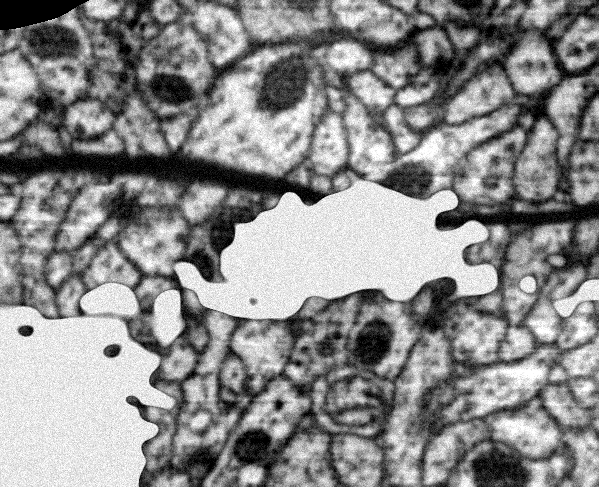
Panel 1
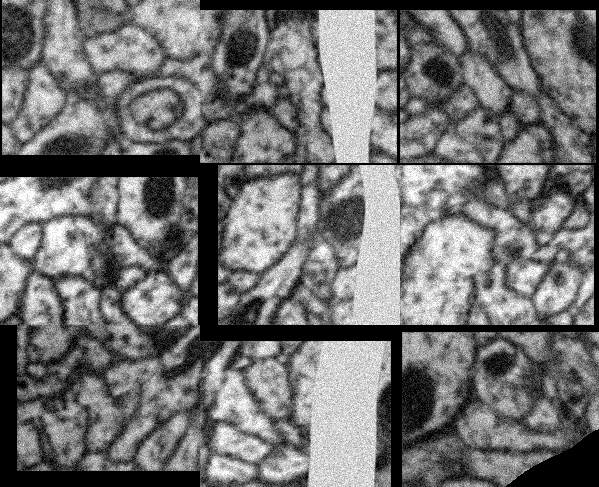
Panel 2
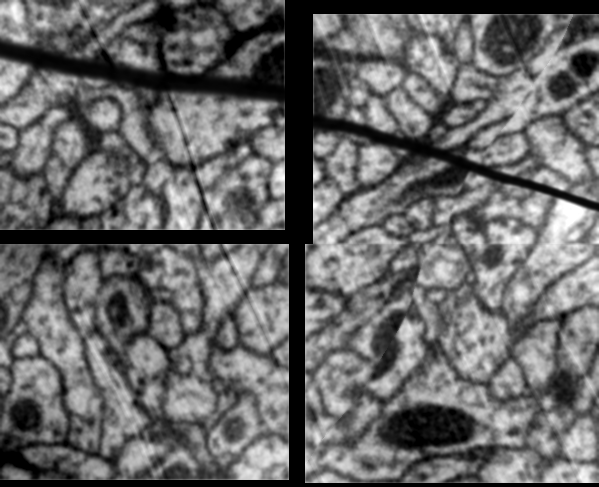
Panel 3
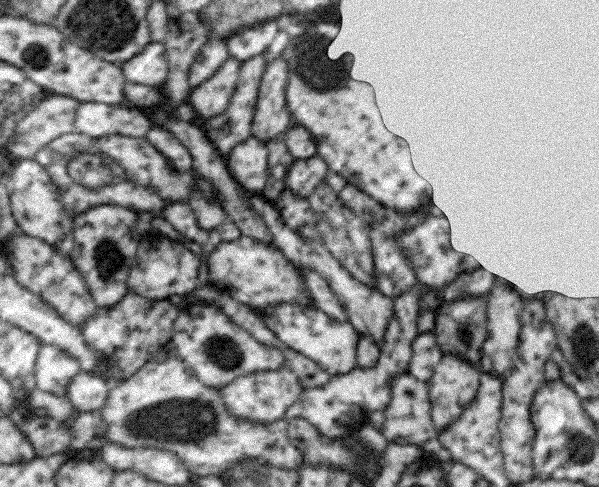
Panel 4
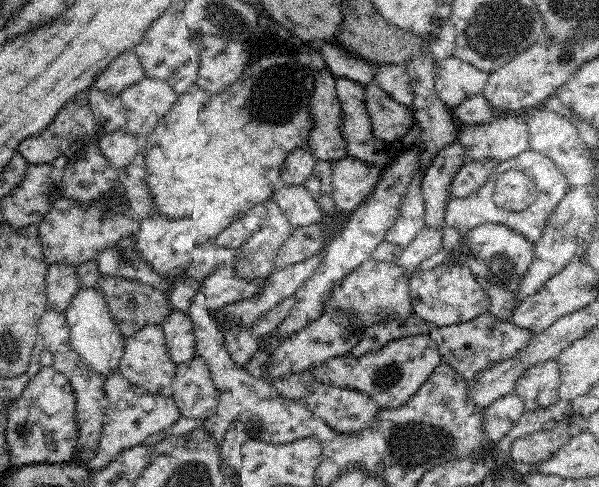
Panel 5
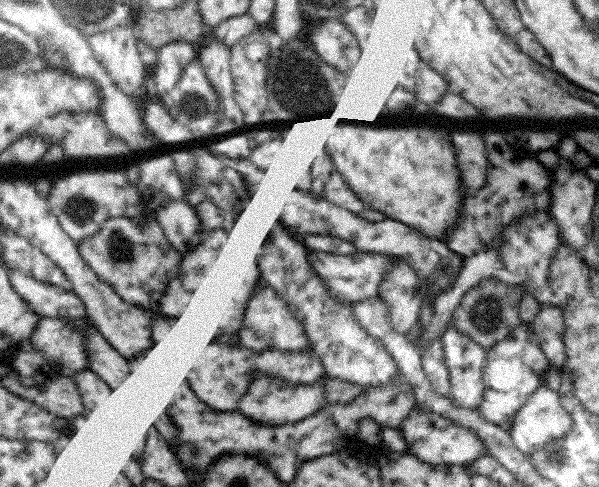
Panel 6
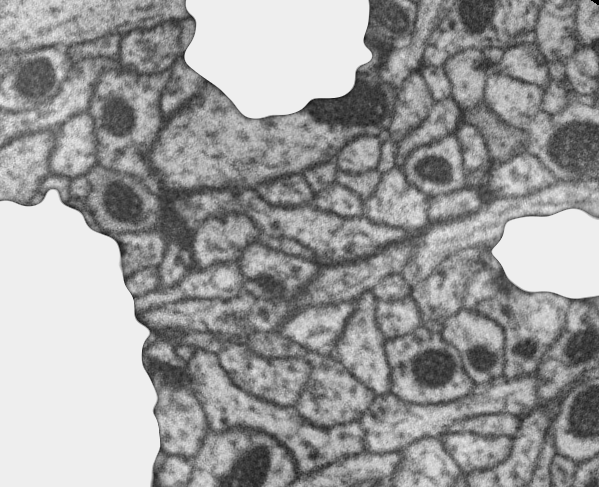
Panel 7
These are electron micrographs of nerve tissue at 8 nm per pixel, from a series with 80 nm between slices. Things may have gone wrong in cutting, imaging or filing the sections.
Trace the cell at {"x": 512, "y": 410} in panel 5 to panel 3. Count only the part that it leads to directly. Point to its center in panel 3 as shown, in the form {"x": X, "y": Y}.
{"x": 508, "y": 382}

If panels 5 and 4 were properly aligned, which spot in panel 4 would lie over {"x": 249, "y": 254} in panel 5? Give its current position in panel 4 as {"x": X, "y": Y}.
{"x": 347, "y": 231}

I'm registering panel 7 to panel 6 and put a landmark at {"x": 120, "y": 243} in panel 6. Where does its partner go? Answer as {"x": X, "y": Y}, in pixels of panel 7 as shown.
{"x": 435, "y": 361}

